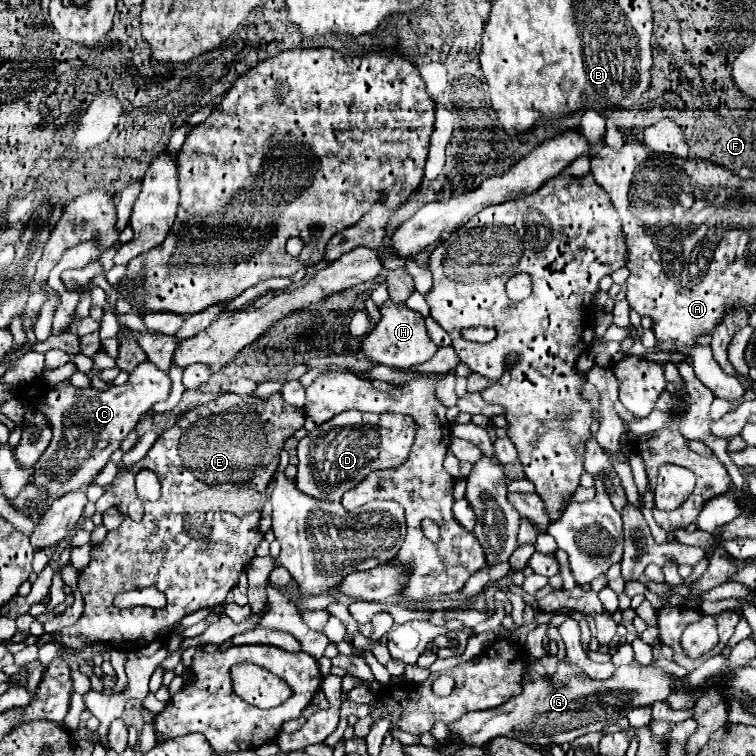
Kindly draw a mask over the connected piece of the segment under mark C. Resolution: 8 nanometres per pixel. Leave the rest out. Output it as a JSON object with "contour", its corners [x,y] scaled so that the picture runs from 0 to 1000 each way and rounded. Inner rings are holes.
{"contour":[[[198,478],[185,480],[164,509],[146,512],[143,517],[127,517],[124,512],[103,515],[90,504],[58,512],[58,522],[50,538],[69,560],[69,583],[45,615],[45,636],[48,642],[61,644],[66,655],[63,663],[119,642],[124,628],[159,591],[159,583],[180,565],[185,549],[198,544],[204,533],[222,528],[225,512],[228,504],[222,493],[212,491]]]}

